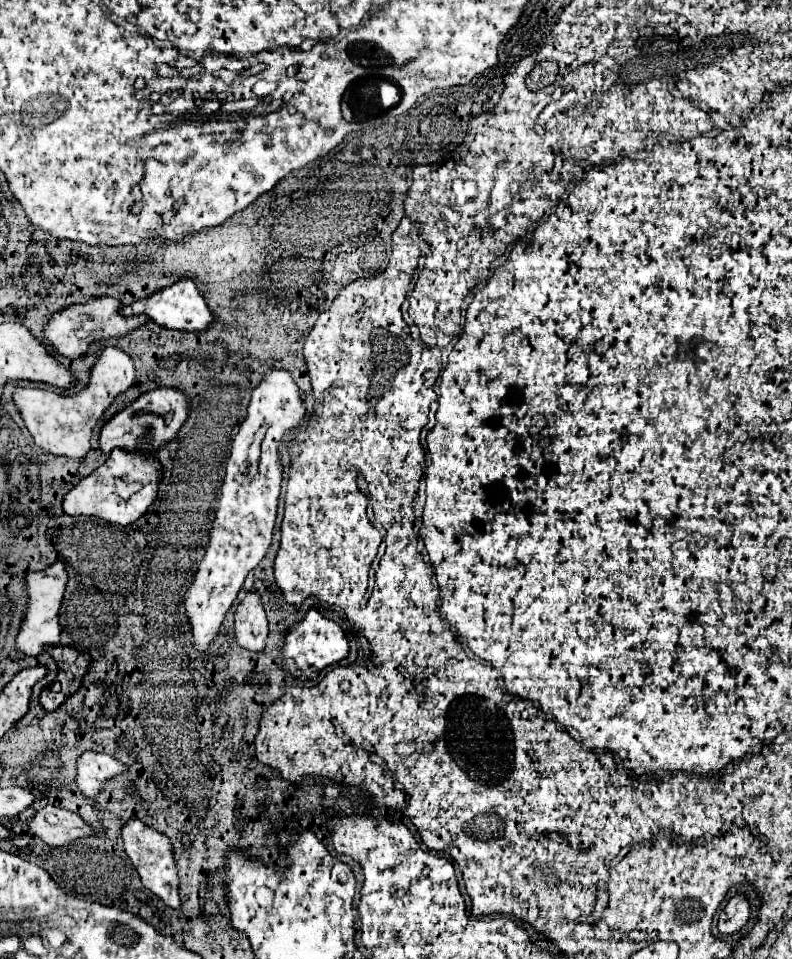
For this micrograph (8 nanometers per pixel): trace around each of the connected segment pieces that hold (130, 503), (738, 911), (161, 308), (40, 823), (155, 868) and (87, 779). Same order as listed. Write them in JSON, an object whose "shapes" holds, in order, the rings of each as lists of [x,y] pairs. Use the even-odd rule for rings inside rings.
{"shapes":[[[[115,448],[103,466],[99,466],[93,474],[83,478],[65,496],[63,510],[69,516],[97,516],[111,524],[129,526],[135,520],[139,520],[155,502],[159,482],[161,482],[161,464],[157,458]],[[117,482],[125,482],[125,492],[117,488]]],[[[737,892],[721,910],[717,918],[717,930],[725,936],[741,932],[749,922],[749,916],[751,916],[751,902],[745,894]]],[[[183,278],[179,280],[177,284],[149,296],[149,298],[143,298],[143,300],[137,300],[133,302],[131,306],[123,306],[121,312],[125,316],[139,316],[139,314],[145,314],[149,316],[155,324],[163,326],[163,328],[169,328],[169,330],[181,330],[181,332],[205,332],[211,324],[213,324],[213,314],[207,306],[207,302],[203,300],[203,296],[199,294],[197,286],[193,284],[193,280],[189,278]]],[[[45,806],[39,810],[33,816],[29,830],[49,846],[65,846],[77,838],[95,834],[95,830],[79,814],[73,814],[59,806]]],[[[129,820],[123,826],[123,840],[125,840],[125,852],[131,858],[143,886],[147,890],[151,890],[153,894],[157,894],[169,908],[181,908],[181,900],[179,900],[179,874],[177,874],[177,864],[175,864],[175,856],[173,856],[173,846],[171,840],[165,838],[165,834],[149,828],[147,824],[143,824],[141,820]]],[[[85,752],[77,762],[77,786],[87,798],[97,798],[105,790],[105,782],[125,770],[127,766],[109,754]]]]}

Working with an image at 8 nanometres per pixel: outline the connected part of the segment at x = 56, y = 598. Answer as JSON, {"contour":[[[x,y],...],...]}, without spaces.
{"contour":[[[55,562],[53,566],[27,574],[27,594],[29,594],[29,610],[25,616],[25,622],[21,624],[21,630],[17,634],[17,650],[29,656],[39,656],[43,654],[49,646],[59,644],[61,636],[61,624],[59,624],[59,608],[63,602],[67,586],[67,572],[63,562]]]}

